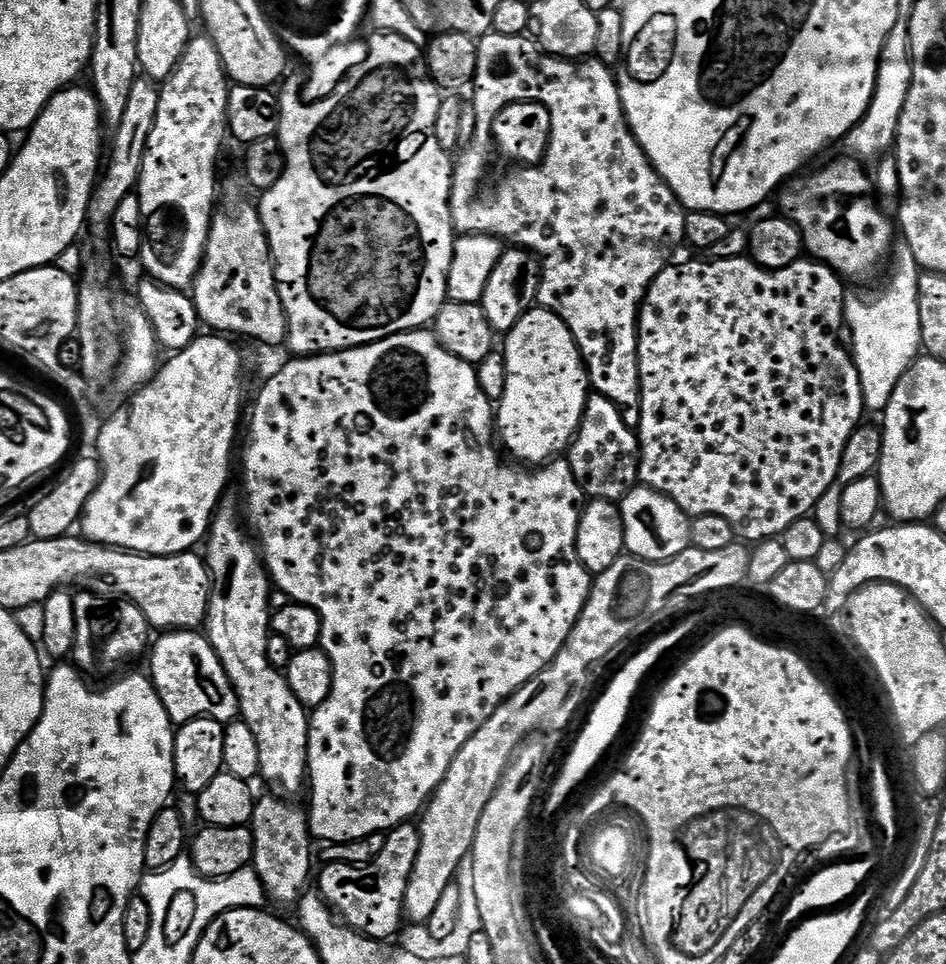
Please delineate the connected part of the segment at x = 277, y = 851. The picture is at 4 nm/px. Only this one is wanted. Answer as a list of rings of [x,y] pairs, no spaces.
[[[272,796],[265,800],[257,799],[252,815],[250,827],[254,838],[254,854],[251,867],[255,868],[256,877],[262,882],[269,901],[277,900],[280,904],[295,905],[309,887],[314,837],[308,830],[308,817],[303,807],[295,808],[292,805],[295,803]]]

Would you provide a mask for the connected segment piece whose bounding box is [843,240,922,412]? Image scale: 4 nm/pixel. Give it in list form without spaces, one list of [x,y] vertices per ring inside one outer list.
[[[907,242],[893,245],[892,278],[876,300],[864,302],[862,295],[852,288],[843,294],[844,321],[850,330],[850,351],[853,355],[859,381],[862,382],[864,407],[867,411],[882,412],[893,397],[902,374],[919,357],[922,350],[920,310],[918,308],[919,278],[921,269]]]

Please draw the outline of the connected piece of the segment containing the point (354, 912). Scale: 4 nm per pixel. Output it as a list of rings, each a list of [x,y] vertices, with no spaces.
[[[411,823],[393,828],[386,835],[386,846],[382,846],[382,854],[378,854],[378,858],[370,863],[321,867],[318,885],[320,896],[348,927],[369,936],[371,940],[387,942],[400,928],[400,919],[406,907],[406,886],[410,882],[419,849],[420,833]]]

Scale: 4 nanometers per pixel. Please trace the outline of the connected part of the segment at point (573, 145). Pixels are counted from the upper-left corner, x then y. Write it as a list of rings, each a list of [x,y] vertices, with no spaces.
[[[562,58],[559,64],[552,64],[549,103],[551,105],[549,110],[552,119],[552,133],[548,143],[548,152],[544,157],[548,160],[548,176],[552,176],[552,184],[556,184],[556,192],[544,192],[541,189],[540,196],[548,196],[548,200],[556,200],[556,212],[560,212],[560,216],[548,216],[548,220],[552,220],[552,224],[548,224],[548,232],[552,232],[552,240],[548,240],[548,244],[544,244],[544,256],[540,269],[540,289],[536,299],[539,307],[558,314],[558,318],[562,318],[566,322],[570,334],[574,334],[574,342],[580,347],[580,353],[588,371],[589,385],[599,395],[610,398],[610,402],[618,405],[626,426],[636,430],[640,426],[640,371],[638,370],[640,306],[643,304],[644,295],[648,293],[648,288],[654,282],[654,278],[658,278],[660,271],[668,267],[673,259],[672,251],[679,244],[685,243],[684,217],[686,209],[674,194],[674,190],[670,190],[667,182],[658,174],[658,170],[652,165],[650,158],[642,150],[638,138],[632,132],[632,127],[628,124],[622,106],[617,73],[609,65],[604,64],[599,58],[584,58],[579,62]]]

